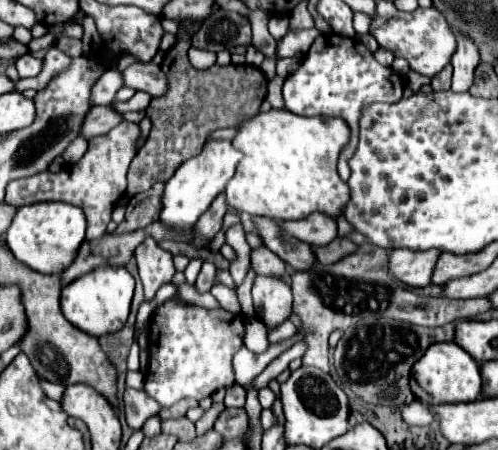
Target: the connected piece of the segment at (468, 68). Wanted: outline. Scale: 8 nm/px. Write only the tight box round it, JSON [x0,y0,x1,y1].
[451,27,479,91]

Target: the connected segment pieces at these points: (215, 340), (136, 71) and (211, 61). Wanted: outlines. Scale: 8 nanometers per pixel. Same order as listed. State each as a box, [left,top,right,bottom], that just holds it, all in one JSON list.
[[145,297,245,407],[123,63,167,97],[189,49,215,69]]

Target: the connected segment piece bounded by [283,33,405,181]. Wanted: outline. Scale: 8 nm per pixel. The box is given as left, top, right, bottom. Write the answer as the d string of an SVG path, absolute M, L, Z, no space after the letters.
M335 33L320 34L311 45L299 69L285 79L283 101L285 109L295 115L331 115L343 117L347 121L351 129L351 141L341 151L339 157L339 177L347 181L349 179L347 159L353 155L357 147L361 107L375 101L395 103L397 99L403 97L403 87L405 87L403 77L395 73L391 67L383 67L381 63L377 63L375 55L357 39Z

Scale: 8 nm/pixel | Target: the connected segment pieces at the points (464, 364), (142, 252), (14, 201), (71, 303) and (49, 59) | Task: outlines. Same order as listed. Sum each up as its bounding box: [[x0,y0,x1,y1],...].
[[411,343,481,403],[135,237,175,301],[5,119,139,241],[61,265,135,335],[17,45,71,91]]

